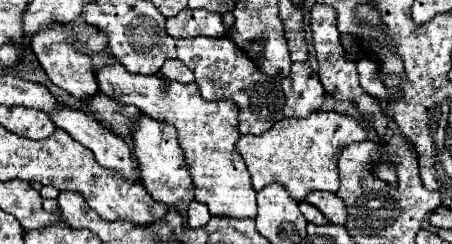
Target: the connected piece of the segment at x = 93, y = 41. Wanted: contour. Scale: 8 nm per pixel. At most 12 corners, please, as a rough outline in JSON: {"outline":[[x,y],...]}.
{"outline":[[104,31],[92,33],[86,41],[88,53],[98,53],[108,47]]}

